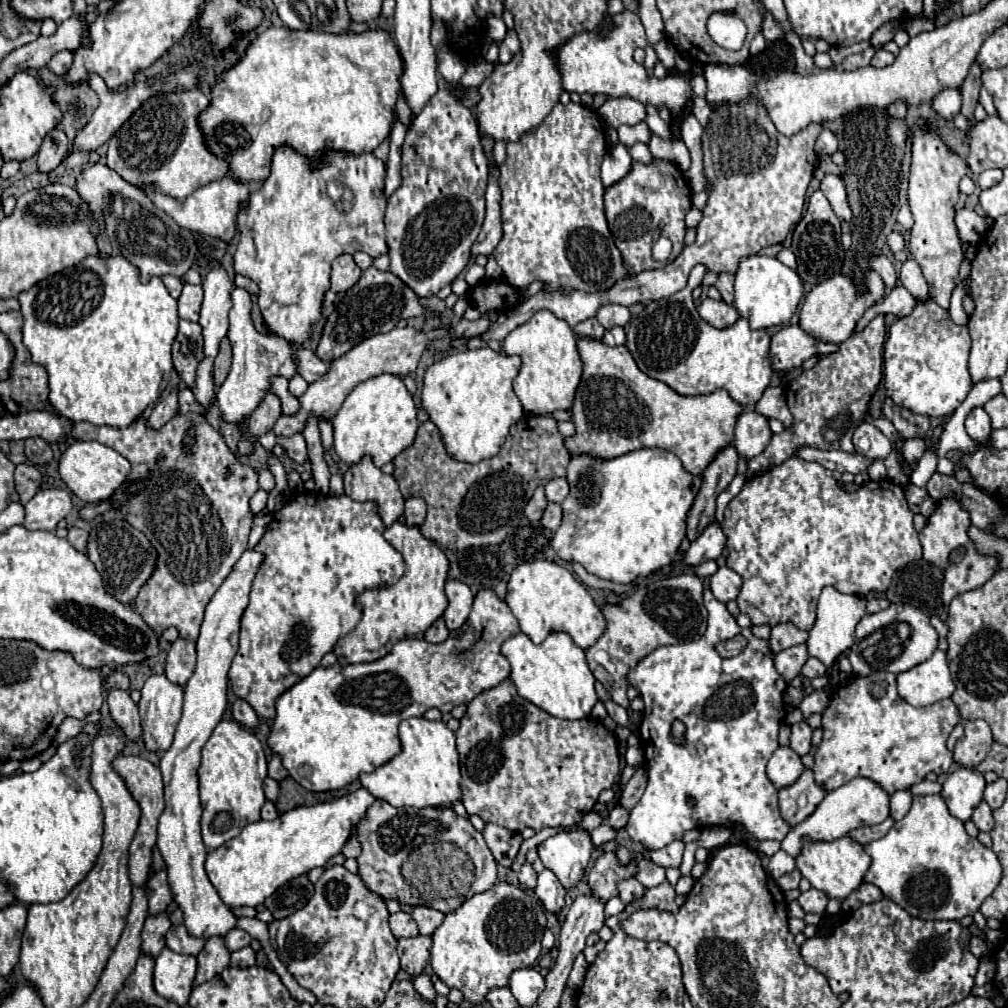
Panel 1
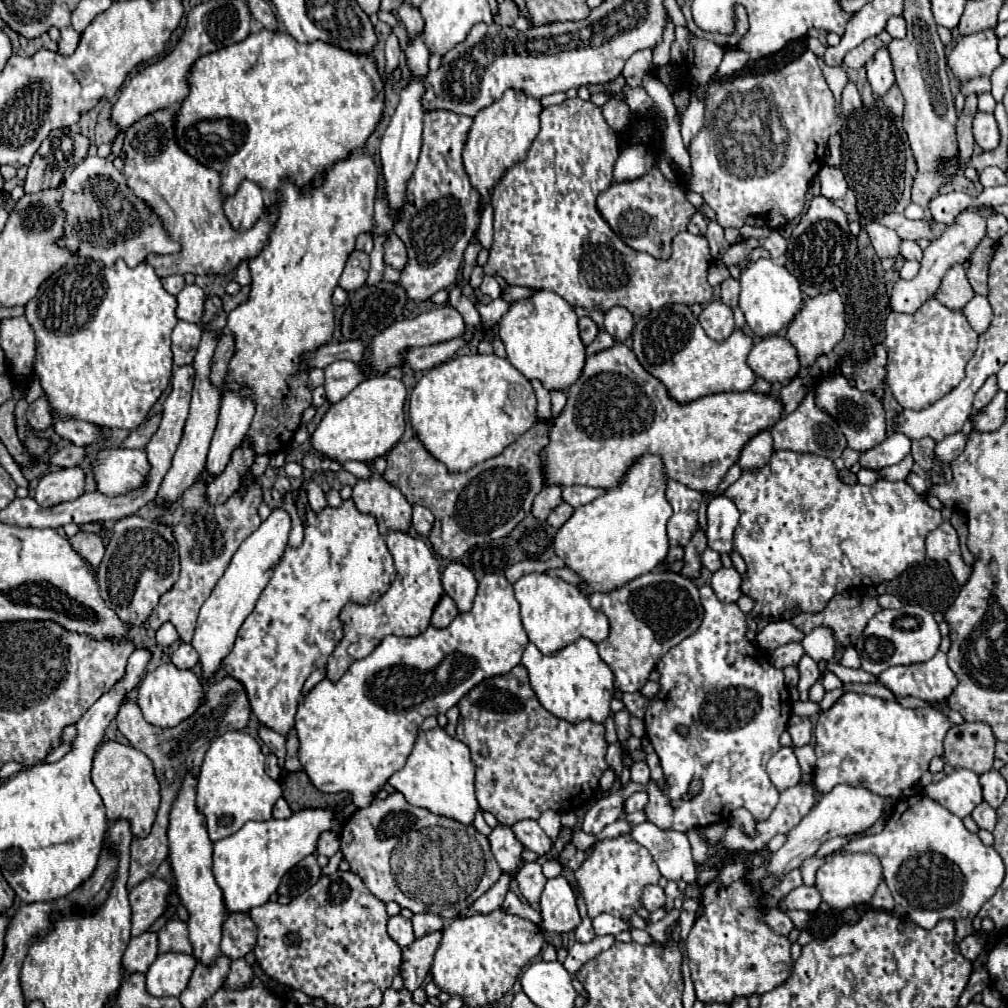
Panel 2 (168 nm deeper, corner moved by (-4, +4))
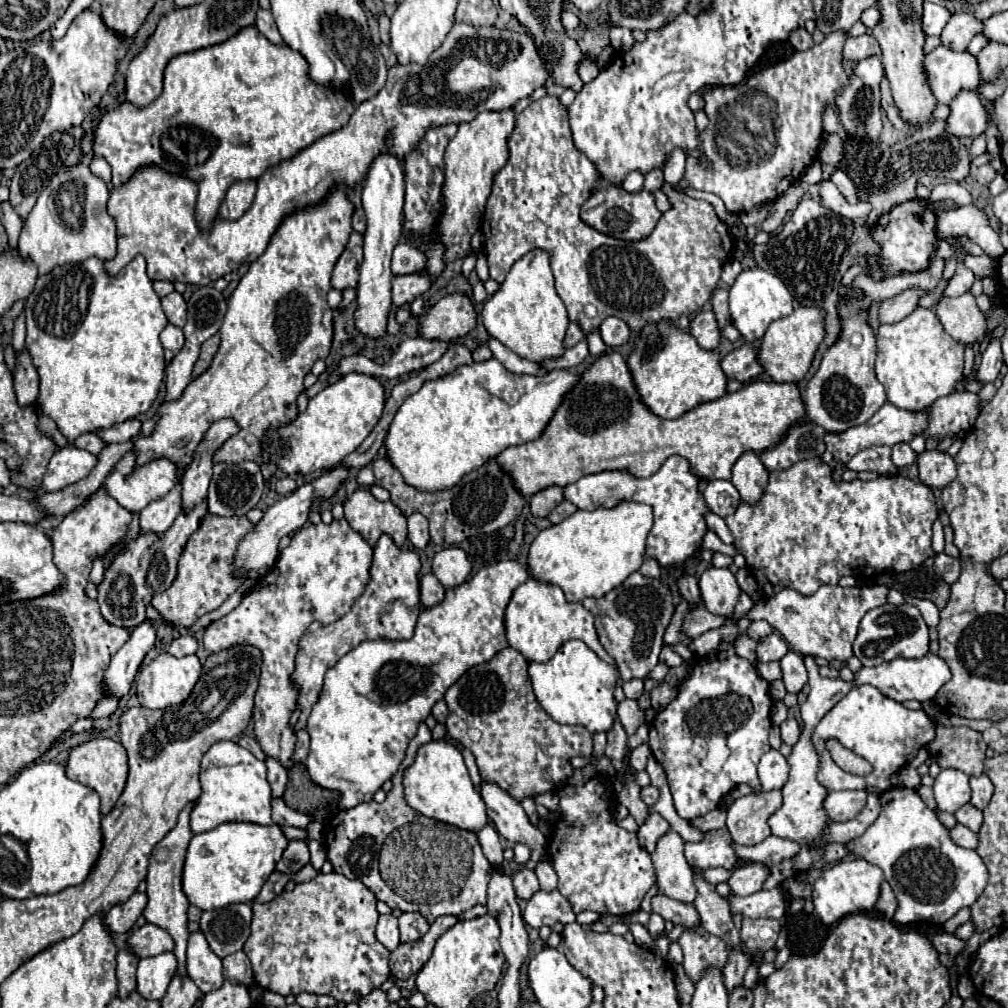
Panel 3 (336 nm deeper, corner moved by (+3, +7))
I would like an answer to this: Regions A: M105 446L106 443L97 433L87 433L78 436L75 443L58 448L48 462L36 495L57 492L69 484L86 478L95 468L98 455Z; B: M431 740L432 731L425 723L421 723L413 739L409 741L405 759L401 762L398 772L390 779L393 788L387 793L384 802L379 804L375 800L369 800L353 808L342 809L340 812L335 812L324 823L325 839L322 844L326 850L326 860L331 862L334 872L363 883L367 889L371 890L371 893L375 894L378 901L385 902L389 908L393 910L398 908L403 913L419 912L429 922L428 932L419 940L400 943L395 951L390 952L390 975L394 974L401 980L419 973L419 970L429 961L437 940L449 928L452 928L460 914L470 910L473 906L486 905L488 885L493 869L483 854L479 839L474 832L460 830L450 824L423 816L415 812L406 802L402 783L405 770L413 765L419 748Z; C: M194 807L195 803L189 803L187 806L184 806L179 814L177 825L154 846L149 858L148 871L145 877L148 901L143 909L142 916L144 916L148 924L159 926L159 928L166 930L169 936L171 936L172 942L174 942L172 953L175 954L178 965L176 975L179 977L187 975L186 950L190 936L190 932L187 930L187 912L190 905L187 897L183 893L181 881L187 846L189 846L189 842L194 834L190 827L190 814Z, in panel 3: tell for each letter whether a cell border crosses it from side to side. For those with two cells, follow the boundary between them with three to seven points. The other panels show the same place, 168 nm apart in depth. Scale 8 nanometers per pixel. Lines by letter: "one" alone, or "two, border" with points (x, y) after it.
A: two, border (72, 444), (82, 447), (97, 456)
B: two, border (457, 917), (451, 915), (440, 916), (430, 925)
C: one

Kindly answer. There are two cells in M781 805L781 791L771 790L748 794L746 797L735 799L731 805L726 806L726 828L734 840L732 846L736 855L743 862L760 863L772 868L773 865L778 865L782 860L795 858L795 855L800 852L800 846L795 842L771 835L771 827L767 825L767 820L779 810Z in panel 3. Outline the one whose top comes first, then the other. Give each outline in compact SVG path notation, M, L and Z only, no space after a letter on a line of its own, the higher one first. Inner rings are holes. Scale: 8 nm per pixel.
M780 790L759 791L732 801L726 806L726 828L735 844L755 846L771 835L767 820L782 805Z
M769 835L755 846L740 846L733 843L736 855L743 862L760 863L772 868L773 865L778 865L782 860L795 858L795 855L800 852L800 846L795 842L787 839Z

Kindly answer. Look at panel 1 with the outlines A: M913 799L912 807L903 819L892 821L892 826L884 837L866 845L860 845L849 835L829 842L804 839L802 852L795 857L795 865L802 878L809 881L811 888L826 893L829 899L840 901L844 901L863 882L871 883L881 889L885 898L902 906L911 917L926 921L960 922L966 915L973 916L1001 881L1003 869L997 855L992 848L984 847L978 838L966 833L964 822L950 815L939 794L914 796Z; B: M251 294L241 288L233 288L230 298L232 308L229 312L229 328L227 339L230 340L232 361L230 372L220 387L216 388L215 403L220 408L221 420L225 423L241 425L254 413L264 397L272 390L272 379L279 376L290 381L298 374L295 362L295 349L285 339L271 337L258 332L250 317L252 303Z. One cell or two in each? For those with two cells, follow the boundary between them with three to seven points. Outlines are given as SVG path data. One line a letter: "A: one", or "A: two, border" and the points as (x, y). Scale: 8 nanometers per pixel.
A: two, border (863, 846), (862, 848), (871, 858), (869, 867), (862, 878), (863, 881)
B: one

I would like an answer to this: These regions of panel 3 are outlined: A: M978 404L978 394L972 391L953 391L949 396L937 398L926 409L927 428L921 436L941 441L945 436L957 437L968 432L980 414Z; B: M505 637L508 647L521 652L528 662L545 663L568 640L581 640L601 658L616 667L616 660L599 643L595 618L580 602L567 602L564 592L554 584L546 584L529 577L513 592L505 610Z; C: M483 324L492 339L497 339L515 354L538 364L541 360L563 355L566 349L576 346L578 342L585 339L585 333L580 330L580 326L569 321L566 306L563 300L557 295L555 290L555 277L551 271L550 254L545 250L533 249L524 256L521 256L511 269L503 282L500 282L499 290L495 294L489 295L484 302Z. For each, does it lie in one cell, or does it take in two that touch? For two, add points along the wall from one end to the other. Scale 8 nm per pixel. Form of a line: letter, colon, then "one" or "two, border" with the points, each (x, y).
A: one
B: one
C: two, border (570, 322), (567, 325), (562, 340), (562, 344), (566, 348)

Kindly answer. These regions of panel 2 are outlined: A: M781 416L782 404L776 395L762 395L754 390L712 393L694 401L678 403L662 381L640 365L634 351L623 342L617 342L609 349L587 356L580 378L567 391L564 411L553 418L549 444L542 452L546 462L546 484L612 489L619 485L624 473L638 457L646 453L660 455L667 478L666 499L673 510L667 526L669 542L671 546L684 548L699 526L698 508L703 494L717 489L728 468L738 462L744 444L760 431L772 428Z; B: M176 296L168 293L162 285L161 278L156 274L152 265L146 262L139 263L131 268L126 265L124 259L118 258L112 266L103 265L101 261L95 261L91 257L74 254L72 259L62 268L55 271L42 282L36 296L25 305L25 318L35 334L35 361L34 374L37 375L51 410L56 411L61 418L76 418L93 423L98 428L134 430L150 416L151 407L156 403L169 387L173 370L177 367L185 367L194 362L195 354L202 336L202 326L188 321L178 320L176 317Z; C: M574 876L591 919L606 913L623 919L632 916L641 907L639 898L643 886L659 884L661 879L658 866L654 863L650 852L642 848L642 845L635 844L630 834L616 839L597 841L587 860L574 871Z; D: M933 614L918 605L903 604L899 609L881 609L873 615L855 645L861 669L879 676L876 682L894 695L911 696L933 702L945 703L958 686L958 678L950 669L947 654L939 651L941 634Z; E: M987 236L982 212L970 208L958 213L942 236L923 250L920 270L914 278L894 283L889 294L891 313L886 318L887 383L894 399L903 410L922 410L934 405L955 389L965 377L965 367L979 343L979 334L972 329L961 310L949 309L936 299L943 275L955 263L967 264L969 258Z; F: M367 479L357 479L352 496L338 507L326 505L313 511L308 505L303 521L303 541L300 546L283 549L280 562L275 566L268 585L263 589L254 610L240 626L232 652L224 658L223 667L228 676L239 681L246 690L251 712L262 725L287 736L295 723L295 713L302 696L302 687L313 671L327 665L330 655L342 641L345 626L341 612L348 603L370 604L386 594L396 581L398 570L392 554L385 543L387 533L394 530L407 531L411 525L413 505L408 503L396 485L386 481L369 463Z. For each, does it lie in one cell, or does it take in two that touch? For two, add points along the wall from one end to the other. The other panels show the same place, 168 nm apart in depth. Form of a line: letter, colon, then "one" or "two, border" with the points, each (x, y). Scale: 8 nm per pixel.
A: two, border (667, 480), (669, 478), (678, 480), (703, 493)
B: two, border (178, 320), (170, 334), (170, 350), (174, 367)
C: one
D: two, border (938, 649), (927, 660), (889, 666), (879, 676)
E: two, border (933, 295), (931, 294), (914, 312), (891, 312)
F: two, border (352, 498), (359, 510), (370, 513), (375, 518), (378, 531), (384, 536)

